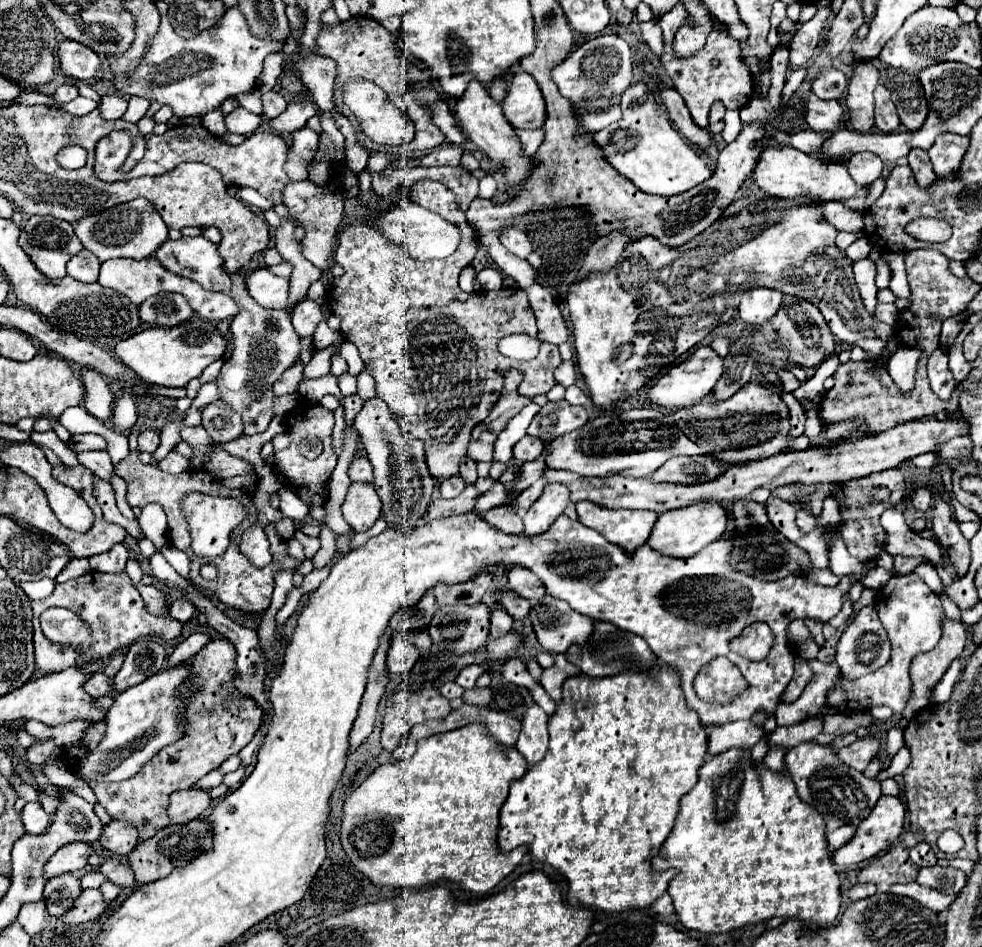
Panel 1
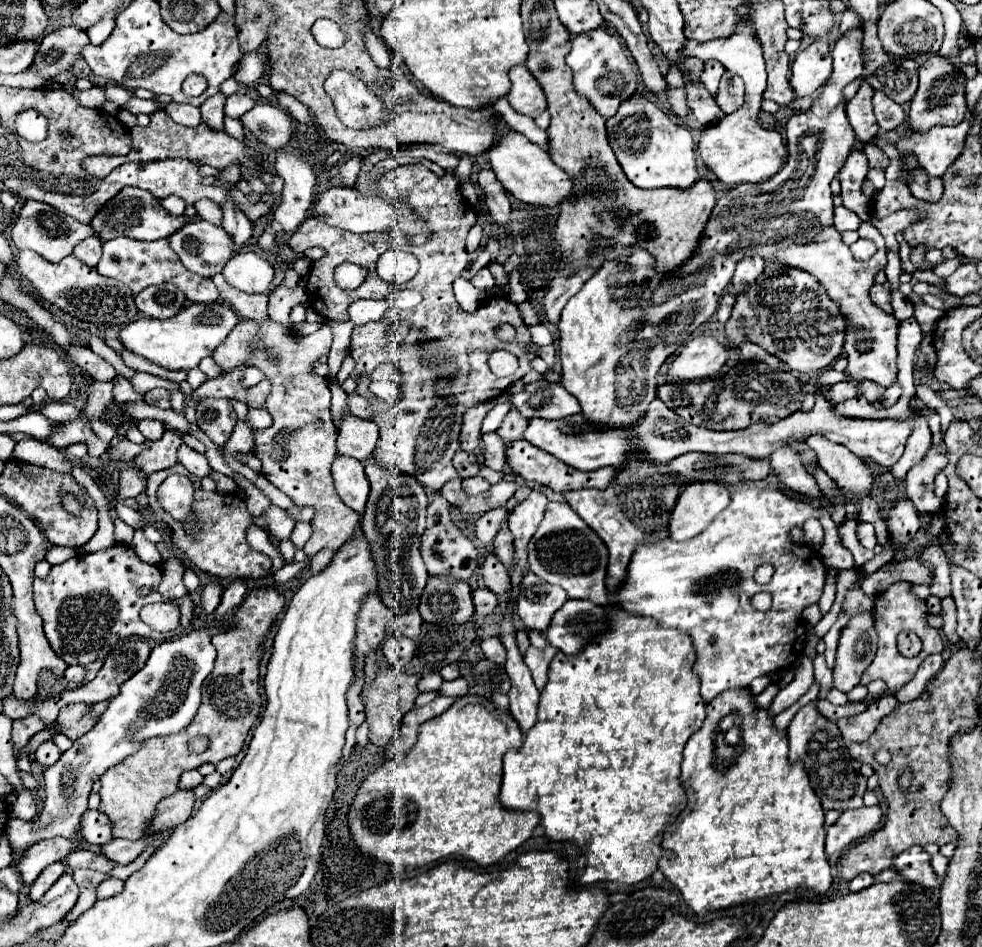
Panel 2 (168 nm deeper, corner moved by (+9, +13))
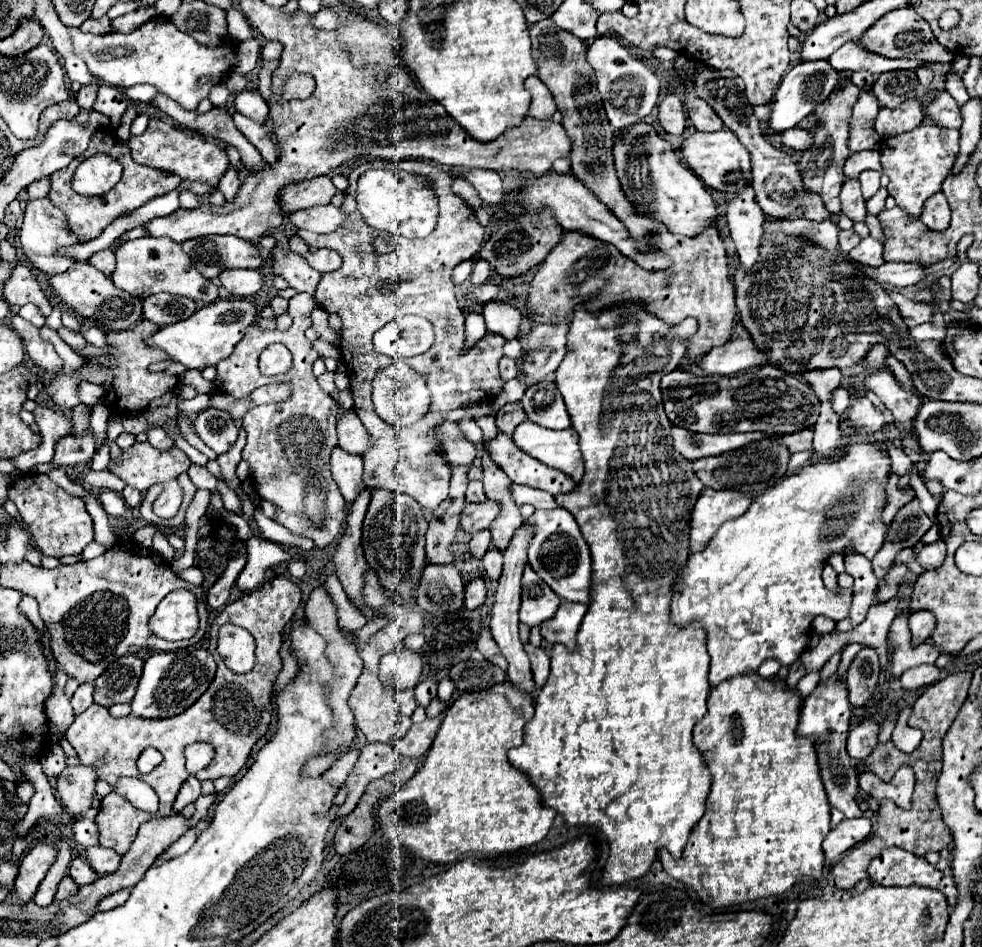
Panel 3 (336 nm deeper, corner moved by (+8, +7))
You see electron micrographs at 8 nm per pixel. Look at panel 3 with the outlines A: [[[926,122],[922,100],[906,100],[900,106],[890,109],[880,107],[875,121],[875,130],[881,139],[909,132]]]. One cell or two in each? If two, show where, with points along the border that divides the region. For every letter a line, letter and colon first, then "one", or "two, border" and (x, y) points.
A: one

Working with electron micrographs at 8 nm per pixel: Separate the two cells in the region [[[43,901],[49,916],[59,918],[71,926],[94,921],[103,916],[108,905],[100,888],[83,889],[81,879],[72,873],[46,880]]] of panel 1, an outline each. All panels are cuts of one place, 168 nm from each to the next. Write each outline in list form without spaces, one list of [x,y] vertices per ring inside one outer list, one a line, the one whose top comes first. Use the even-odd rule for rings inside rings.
[[[64,873],[46,880],[43,891],[43,901],[49,916],[59,918],[74,907],[83,888],[81,879],[72,873]]]
[[[100,888],[83,889],[77,902],[74,902],[74,907],[59,917],[59,920],[71,926],[94,921],[104,915],[107,905],[108,902],[104,899]]]

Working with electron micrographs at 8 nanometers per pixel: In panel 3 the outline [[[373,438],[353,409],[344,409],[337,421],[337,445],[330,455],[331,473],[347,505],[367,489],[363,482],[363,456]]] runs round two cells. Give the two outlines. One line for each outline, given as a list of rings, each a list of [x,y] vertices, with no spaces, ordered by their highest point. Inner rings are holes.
[[[344,409],[337,421],[337,445],[353,456],[365,456],[372,446],[373,438],[353,409]]]
[[[336,445],[331,452],[330,466],[334,482],[347,505],[352,505],[359,494],[367,489],[363,482],[363,457],[353,456]]]

